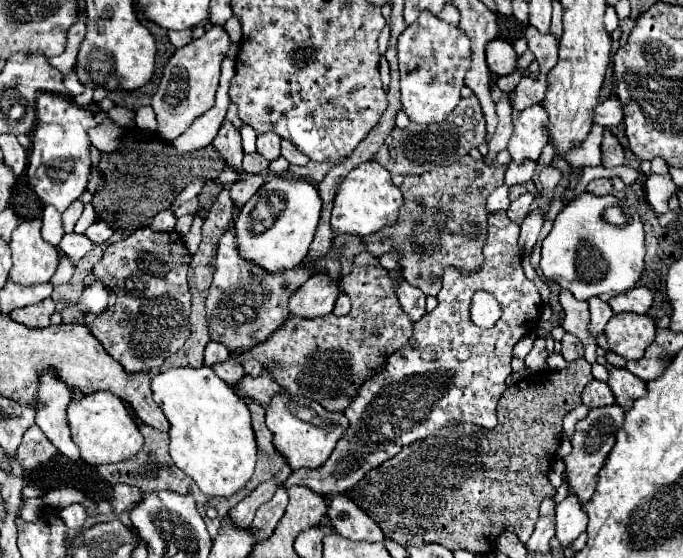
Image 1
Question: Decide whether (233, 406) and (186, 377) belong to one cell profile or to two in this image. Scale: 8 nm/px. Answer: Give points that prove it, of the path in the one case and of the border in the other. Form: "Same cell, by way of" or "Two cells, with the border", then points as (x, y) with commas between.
Same cell, by way of (218, 407)

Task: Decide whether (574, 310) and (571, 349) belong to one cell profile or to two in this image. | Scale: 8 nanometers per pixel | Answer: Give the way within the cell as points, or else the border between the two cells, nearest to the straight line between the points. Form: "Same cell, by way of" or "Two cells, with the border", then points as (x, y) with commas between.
Two cells, with the border (566, 333), (575, 334), (582, 341), (585, 350), (584, 357)

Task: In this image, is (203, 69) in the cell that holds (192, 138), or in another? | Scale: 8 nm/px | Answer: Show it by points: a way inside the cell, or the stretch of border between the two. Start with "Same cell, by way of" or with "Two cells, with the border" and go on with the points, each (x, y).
Two cells, with the border (173, 142), (192, 125), (196, 118), (199, 118), (210, 108), (214, 107), (215, 95), (221, 77), (222, 62)

